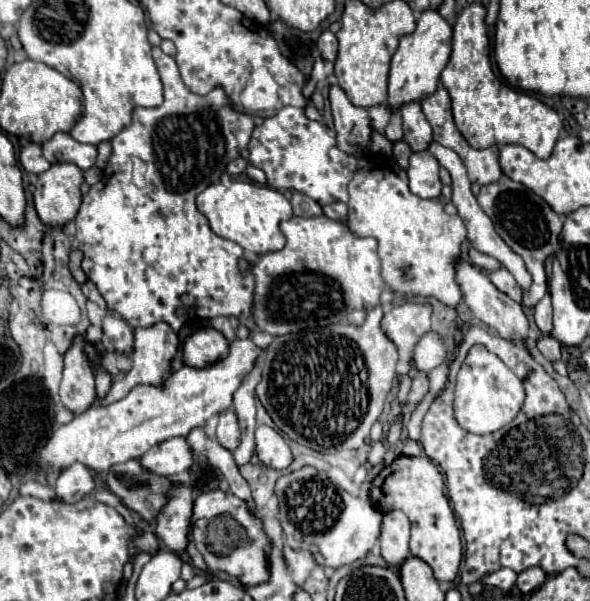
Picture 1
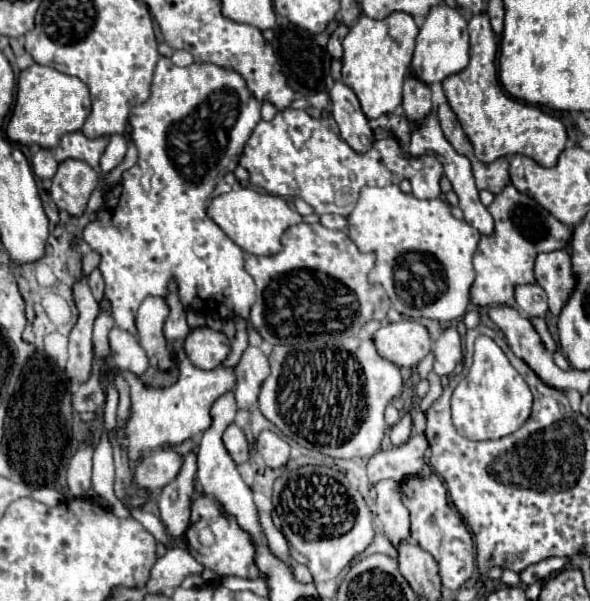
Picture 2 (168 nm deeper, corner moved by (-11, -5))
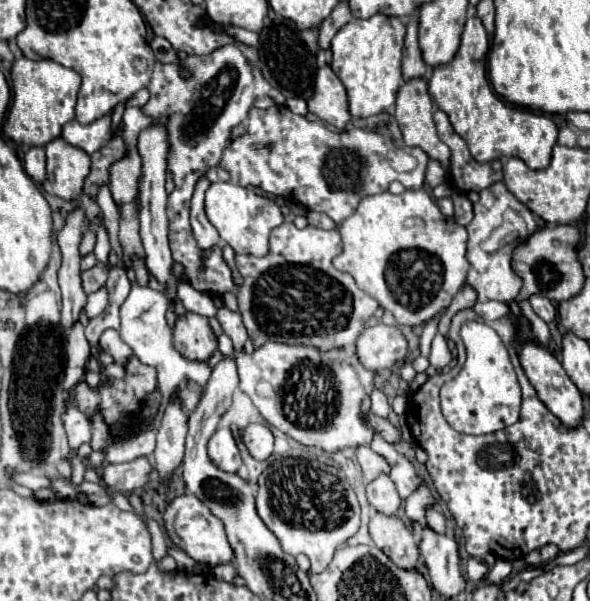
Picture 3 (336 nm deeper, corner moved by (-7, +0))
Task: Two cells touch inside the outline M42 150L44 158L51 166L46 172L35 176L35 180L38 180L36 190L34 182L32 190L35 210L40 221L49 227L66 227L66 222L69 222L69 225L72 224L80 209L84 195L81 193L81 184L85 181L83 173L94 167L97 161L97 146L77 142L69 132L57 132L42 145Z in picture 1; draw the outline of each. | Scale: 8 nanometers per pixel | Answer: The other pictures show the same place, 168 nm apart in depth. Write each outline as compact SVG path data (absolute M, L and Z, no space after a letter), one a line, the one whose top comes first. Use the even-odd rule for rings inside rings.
M57 132L42 145L44 158L50 164L70 162L86 171L94 167L97 161L97 146L77 142L69 132Z
M60 162L52 164L46 172L35 176L35 180L38 182L36 182L36 190L33 182L33 202L42 223L49 227L66 227L66 222L69 222L69 225L72 224L84 195L81 193L81 184L85 181L83 173L83 170L76 164Z

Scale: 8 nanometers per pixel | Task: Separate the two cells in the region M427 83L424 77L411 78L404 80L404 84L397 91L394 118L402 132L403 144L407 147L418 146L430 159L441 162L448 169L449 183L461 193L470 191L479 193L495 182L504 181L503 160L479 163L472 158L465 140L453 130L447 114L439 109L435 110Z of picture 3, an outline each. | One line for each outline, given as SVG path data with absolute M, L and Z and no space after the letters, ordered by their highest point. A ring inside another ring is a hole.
M424 77L404 80L404 84L397 91L396 101L394 102L394 106L396 106L394 118L396 118L402 132L404 145L407 147L418 146L430 159L438 160L444 167L448 168L450 167L451 152L448 146L444 145L444 142L439 141L438 134L436 134L436 126L433 121L434 101L429 96L427 83L428 81Z
M435 110L433 121L439 141L444 142L451 152L450 167L447 169L452 187L459 189L461 193L479 193L495 182L504 181L503 160L492 160L487 163L475 161L465 140L453 130L445 112Z

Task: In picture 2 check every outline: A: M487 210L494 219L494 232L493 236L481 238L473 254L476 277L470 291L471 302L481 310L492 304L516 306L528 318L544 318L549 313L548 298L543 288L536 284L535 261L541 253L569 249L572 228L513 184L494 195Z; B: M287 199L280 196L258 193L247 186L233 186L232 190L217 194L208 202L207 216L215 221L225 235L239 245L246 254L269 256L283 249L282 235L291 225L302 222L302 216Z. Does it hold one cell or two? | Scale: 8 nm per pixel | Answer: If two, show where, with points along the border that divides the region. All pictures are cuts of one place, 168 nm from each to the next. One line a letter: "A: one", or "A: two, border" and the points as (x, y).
A: two, border (535, 284), (518, 283), (513, 288), (513, 297), (516, 305)
B: one

